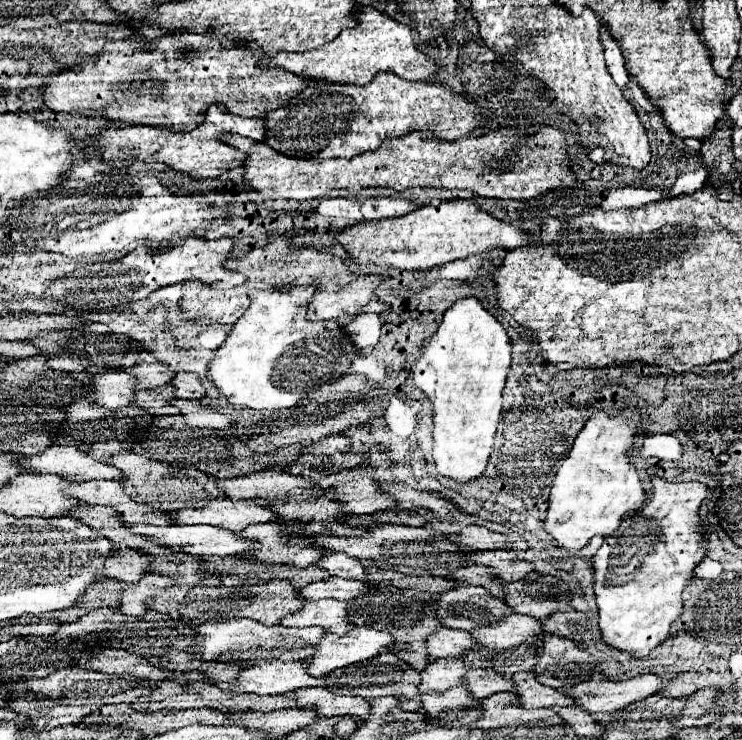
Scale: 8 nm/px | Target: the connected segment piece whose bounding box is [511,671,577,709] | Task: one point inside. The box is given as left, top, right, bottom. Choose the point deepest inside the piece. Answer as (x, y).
(533, 694)

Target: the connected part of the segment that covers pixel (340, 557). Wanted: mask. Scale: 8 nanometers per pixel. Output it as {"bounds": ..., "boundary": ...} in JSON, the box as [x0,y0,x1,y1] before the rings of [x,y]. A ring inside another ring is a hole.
{"bounds":[317,553,367,579],"boundary":[[[331,553],[331,555],[323,557],[317,565],[327,569],[329,575],[341,577],[341,579],[365,579],[365,575],[367,575],[363,561],[355,559],[355,557],[347,557],[345,553]]]}

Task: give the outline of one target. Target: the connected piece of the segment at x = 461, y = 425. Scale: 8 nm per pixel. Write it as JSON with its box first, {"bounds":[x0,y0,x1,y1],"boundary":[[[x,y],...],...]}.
{"bounds":[413,297,511,481],"boundary":[[[463,297],[455,301],[445,313],[443,321],[439,323],[437,331],[425,339],[419,349],[419,357],[413,363],[413,383],[423,389],[427,399],[433,403],[433,459],[437,465],[437,473],[443,477],[451,477],[455,481],[469,481],[481,477],[485,465],[491,455],[493,435],[497,429],[497,421],[503,407],[503,387],[511,365],[511,337],[507,335],[505,327],[481,305],[477,297]]]}

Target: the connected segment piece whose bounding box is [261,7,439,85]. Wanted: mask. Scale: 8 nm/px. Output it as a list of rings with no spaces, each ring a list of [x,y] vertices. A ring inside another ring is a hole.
[[[361,7],[357,17],[361,19],[357,27],[341,31],[337,39],[319,49],[311,49],[305,53],[277,53],[275,57],[263,59],[261,63],[271,67],[281,67],[291,73],[311,77],[317,81],[353,83],[353,85],[365,85],[381,71],[397,73],[407,81],[429,81],[429,77],[439,71],[435,59],[413,45],[413,33],[409,25],[397,23],[387,13],[381,13],[373,7]]]

